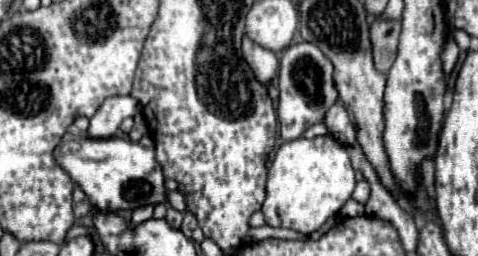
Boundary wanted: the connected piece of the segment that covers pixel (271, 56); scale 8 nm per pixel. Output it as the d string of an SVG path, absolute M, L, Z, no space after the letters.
M247 35L243 37L243 57L261 83L267 85L275 77L277 67L279 67L277 55L269 49L257 45L255 41L249 41Z

